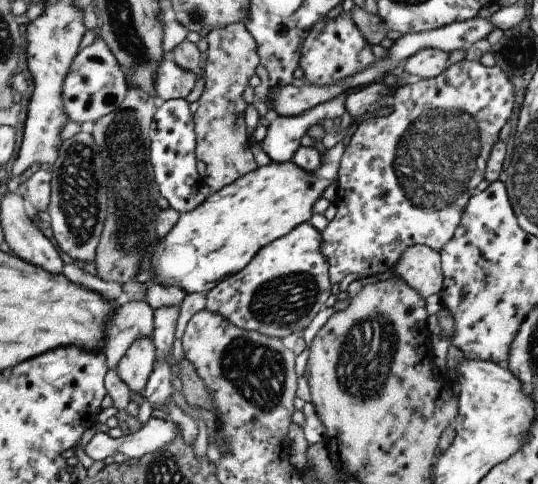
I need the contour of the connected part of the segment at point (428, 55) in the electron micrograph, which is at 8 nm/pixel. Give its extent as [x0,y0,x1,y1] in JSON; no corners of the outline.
[403,48,449,79]

